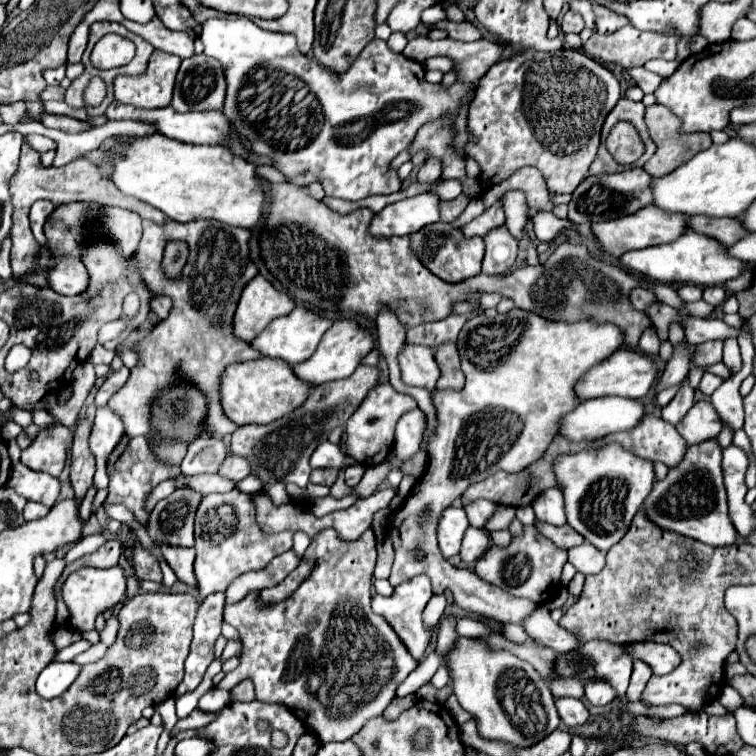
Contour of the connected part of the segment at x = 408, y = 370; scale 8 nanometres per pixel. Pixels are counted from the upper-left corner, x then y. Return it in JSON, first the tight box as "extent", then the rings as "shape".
{"extent":[398,346,440,390],"shape":[[[404,346],[398,356],[402,380],[410,386],[420,386],[434,390],[440,380],[440,368],[436,364],[434,352],[428,346]]]}

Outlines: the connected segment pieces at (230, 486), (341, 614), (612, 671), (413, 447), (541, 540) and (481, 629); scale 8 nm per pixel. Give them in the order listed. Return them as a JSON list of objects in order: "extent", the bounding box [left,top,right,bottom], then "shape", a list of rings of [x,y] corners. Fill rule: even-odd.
[{"extent":[178,474,236,494],"shape":[[[200,474],[200,476],[178,476],[178,488],[190,486],[198,490],[200,494],[212,494],[212,492],[230,492],[236,488],[236,482],[230,482],[228,478],[222,478],[220,474]]]},{"extent":[218,528,418,742],"shape":[[[372,528],[352,542],[340,542],[334,530],[322,530],[304,552],[304,560],[312,564],[312,572],[288,598],[262,606],[260,592],[252,590],[242,602],[224,608],[224,620],[240,632],[244,652],[236,670],[227,673],[218,686],[232,690],[234,684],[250,678],[256,686],[256,700],[284,702],[304,726],[318,734],[320,742],[344,742],[370,718],[382,716],[394,700],[396,688],[416,670],[418,662],[410,658],[386,620],[370,608],[370,584],[376,564],[376,536]]]},{"extent":[556,640,632,696],"shape":[[[590,640],[576,652],[558,656],[556,672],[560,676],[574,676],[582,682],[588,678],[604,678],[616,688],[618,696],[624,696],[632,676],[632,662],[630,654],[626,654],[626,644]]]},{"extent":[391,408,426,461],"shape":[[[420,408],[408,410],[396,424],[395,456],[391,461],[406,461],[420,449],[422,430],[426,428],[426,414]]]},{"extent":[476,526,566,604],"shape":[[[526,526],[524,536],[512,538],[508,548],[498,548],[498,546],[488,548],[486,554],[476,562],[476,574],[484,582],[496,584],[512,596],[524,596],[524,598],[530,598],[530,600],[542,604],[544,600],[550,598],[550,594],[546,594],[546,592],[554,592],[554,586],[560,586],[560,572],[562,572],[564,564],[566,564],[566,550],[556,548],[534,526]],[[518,554],[526,558],[526,564],[522,564],[522,566],[512,564],[514,560],[520,558]]]},{"extent":[456,618,496,638],"shape":[[[460,618],[456,624],[456,632],[458,636],[470,636],[470,638],[478,638],[478,636],[490,636],[496,630],[492,630],[486,622],[480,620],[472,620],[472,618]]]}]

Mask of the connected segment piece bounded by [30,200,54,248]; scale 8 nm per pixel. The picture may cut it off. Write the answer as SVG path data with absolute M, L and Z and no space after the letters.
M42 200L42 204L34 204L34 206L32 206L32 220L30 220L32 232L34 232L34 238L36 238L44 248L46 248L46 238L44 238L44 234L42 234L42 226L44 226L46 218L52 214L52 210L54 210L54 204L52 204L50 200Z

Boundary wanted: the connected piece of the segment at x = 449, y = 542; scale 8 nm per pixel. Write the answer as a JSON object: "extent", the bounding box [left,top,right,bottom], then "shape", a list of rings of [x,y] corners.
{"extent":[438,506,470,558],"shape":[[[450,506],[448,510],[444,510],[438,522],[438,542],[444,558],[452,558],[458,554],[462,546],[462,536],[468,526],[470,524],[468,524],[466,512],[460,506],[458,508]]]}

